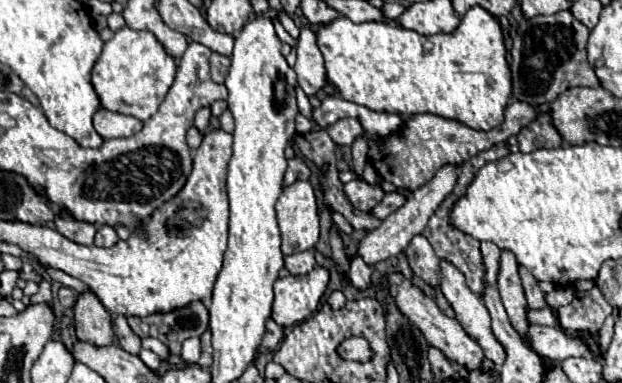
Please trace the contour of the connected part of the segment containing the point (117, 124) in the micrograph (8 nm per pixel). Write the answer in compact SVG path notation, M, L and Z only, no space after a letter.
M97 110L93 116L93 128L97 130L97 134L103 140L135 134L137 130L141 130L141 126L143 126L141 120L137 120L133 116L109 112L109 110Z

